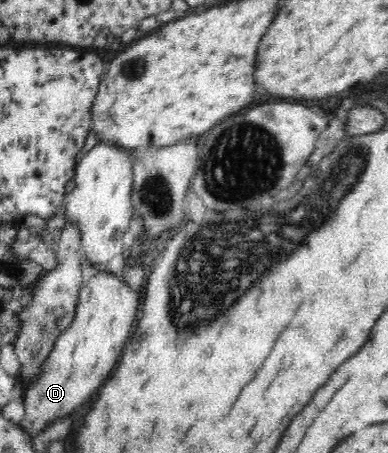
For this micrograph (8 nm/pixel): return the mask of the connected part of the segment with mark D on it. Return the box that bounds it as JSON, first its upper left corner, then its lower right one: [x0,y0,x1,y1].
[18,268,139,436]

